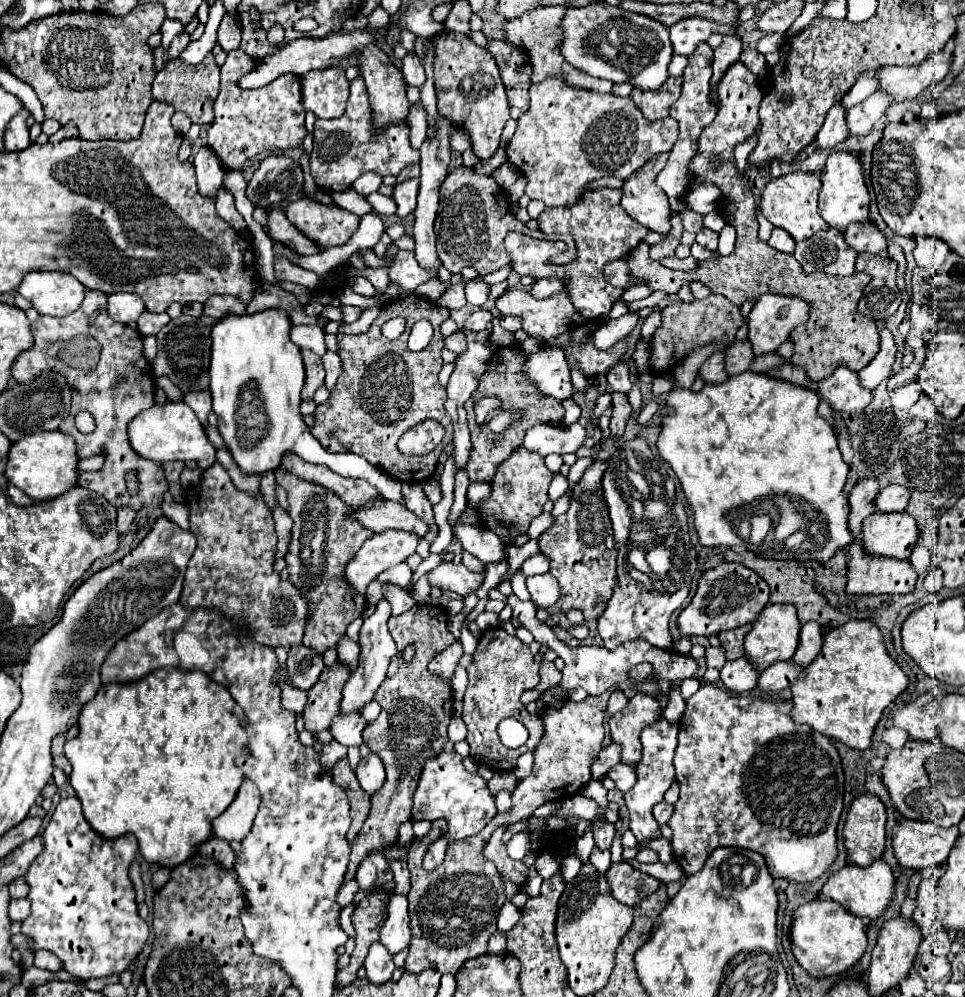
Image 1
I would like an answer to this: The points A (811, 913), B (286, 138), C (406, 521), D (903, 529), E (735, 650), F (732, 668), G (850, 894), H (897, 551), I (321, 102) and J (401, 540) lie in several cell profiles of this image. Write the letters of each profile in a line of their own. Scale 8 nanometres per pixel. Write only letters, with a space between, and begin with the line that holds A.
A
B
C
D H
E
F
G
I
J

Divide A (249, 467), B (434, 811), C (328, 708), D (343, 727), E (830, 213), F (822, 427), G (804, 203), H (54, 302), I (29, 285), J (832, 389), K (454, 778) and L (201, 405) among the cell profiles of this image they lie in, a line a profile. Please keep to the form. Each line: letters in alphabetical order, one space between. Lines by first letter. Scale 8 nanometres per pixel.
A
B K
C
D
E
F
G
H I
J
L

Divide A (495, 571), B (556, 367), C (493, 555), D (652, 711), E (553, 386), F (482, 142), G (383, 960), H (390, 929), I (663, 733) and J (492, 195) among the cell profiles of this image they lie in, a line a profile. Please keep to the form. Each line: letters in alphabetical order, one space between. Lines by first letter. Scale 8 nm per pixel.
A
B E
C
D
F
G
H
I
J

